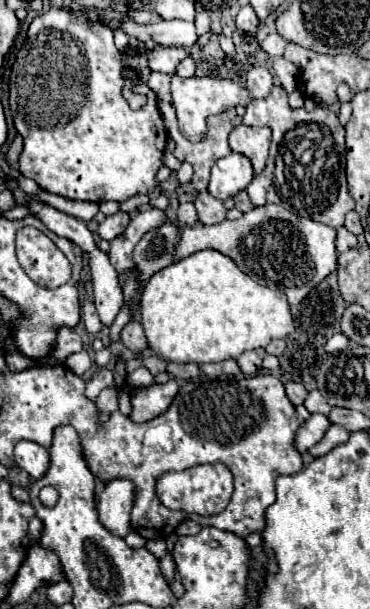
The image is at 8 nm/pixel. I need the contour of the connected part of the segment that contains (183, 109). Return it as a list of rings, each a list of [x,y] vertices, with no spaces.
[[[173,77],[171,79],[171,95],[173,95],[173,105],[177,111],[177,119],[179,119],[179,129],[183,133],[183,137],[187,137],[189,141],[201,141],[207,133],[207,125],[205,119],[209,115],[217,115],[223,113],[229,107],[239,105],[249,105],[249,89],[239,81],[239,79],[223,79],[220,77],[190,77],[183,79],[181,77]]]

